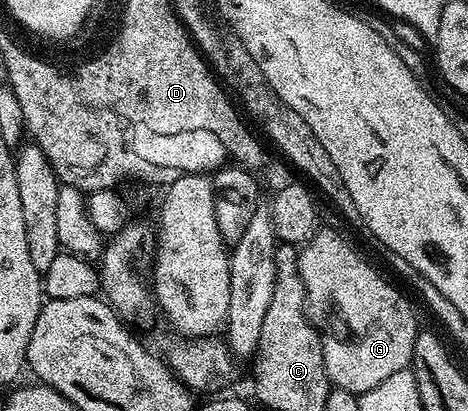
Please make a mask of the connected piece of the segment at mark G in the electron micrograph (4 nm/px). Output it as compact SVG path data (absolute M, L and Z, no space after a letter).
M327 227L320 228L313 239L299 249L299 274L307 292L307 318L319 330L320 338L326 339L323 366L334 388L358 394L373 391L377 383L412 364L417 326L410 303L341 234Z

